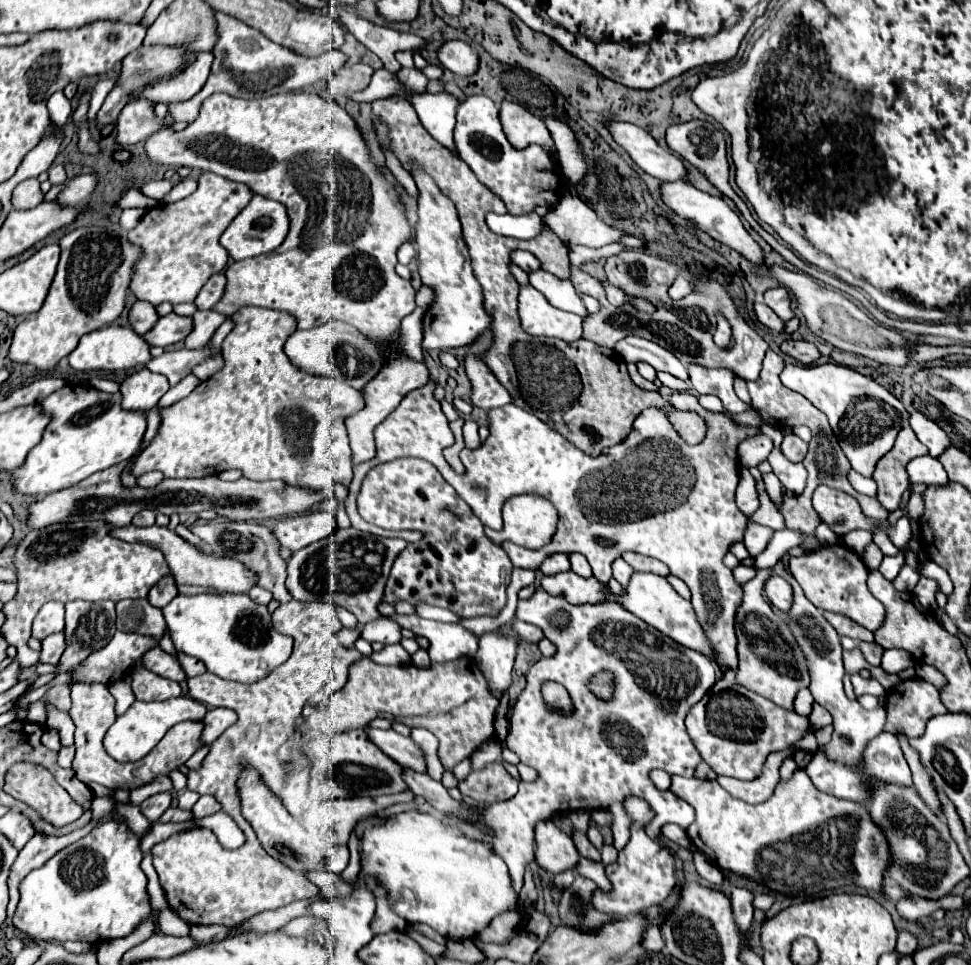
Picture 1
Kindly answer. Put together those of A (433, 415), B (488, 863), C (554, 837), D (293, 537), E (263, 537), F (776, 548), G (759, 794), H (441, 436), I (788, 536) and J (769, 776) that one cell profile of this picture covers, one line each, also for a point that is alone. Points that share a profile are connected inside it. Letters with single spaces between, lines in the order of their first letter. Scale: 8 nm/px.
A H
B
C
D
E
F I
G J

